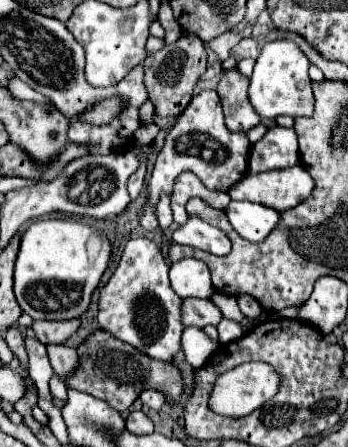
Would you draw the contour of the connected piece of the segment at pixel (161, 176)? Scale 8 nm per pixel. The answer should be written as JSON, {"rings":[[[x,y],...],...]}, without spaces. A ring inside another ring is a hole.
{"rings":[[[201,91],[191,99],[187,109],[177,117],[177,123],[169,129],[165,137],[165,145],[157,155],[151,179],[147,183],[147,207],[139,211],[139,223],[145,231],[157,229],[155,207],[159,203],[161,193],[171,193],[177,177],[185,171],[195,173],[207,189],[213,191],[229,191],[241,177],[247,175],[247,157],[251,143],[247,133],[233,133],[227,129],[221,101],[215,91]]]}

